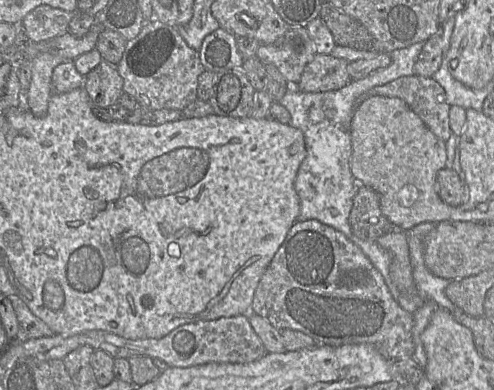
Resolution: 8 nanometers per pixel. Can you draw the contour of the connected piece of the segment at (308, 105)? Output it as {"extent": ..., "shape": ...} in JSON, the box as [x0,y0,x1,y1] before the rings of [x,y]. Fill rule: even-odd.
{"extent":[278,43,423,300],"shape":[[[415,43],[409,47],[390,52],[389,54],[392,61],[388,67],[372,72],[363,79],[350,81],[350,83],[337,90],[316,93],[301,92],[291,87],[290,85],[289,90],[278,102],[289,111],[291,115],[290,125],[300,129],[303,132],[305,139],[306,157],[299,167],[295,179],[295,190],[300,200],[300,212],[298,220],[305,221],[316,219],[326,225],[335,228],[336,230],[342,232],[345,236],[347,236],[348,239],[350,239],[364,252],[364,254],[370,259],[372,264],[379,270],[390,290],[391,295],[395,300],[397,297],[399,297],[399,295],[403,295],[405,297],[408,296],[401,293],[397,289],[390,276],[390,264],[392,261],[391,254],[387,250],[379,246],[376,241],[367,241],[356,237],[350,227],[349,215],[352,209],[354,196],[358,189],[358,184],[350,171],[350,158],[352,152],[350,125],[353,113],[357,105],[364,100],[362,97],[372,88],[385,85],[403,76],[414,75],[414,65],[419,53],[422,50],[422,46],[423,43]]]}

